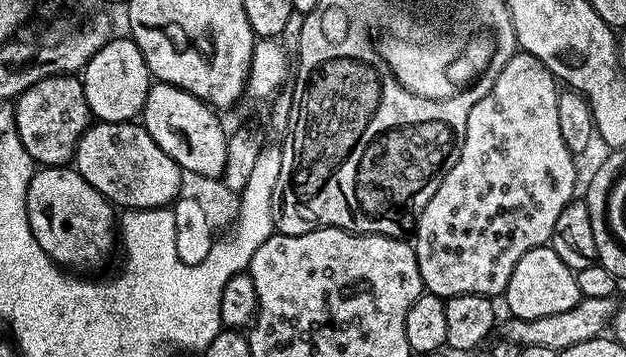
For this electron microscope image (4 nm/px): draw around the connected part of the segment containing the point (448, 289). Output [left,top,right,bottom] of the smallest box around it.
[413,52,581,320]

